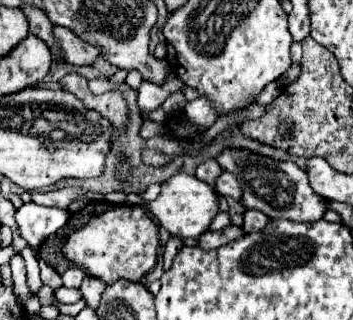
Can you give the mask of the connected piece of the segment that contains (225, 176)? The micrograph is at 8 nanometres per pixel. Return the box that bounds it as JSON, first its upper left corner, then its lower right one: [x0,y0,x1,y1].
[217,172,243,202]

